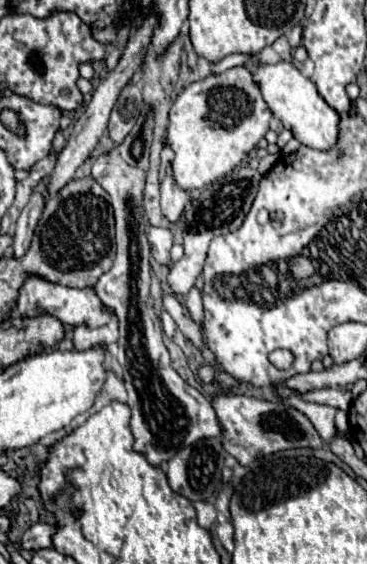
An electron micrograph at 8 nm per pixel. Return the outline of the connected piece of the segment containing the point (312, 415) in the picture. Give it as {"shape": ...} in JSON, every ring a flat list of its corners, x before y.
{"shape":[[289,397,285,401,291,407,295,407,297,411,301,411,301,413,305,413,309,417,309,421,315,425,315,429,317,429,317,433,321,435,323,441,331,441,331,437,337,435,337,429,335,429,335,423,333,423,333,417,335,417,335,411,337,411,335,407,307,403,301,397]]}

